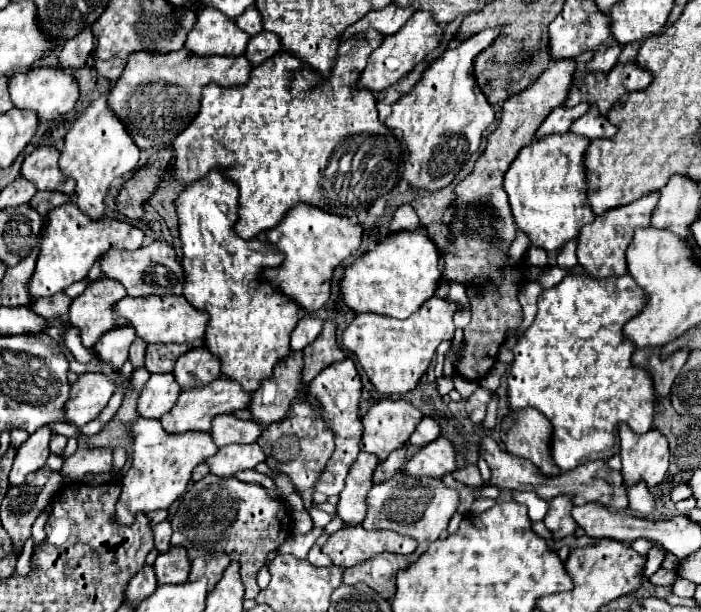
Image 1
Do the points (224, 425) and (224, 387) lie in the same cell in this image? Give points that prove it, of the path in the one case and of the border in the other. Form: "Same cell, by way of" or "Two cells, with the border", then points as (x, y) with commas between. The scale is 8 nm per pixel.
Two cells, with the border (210, 433), (212, 428), (212, 421), (217, 416), (223, 414), (233, 415)

